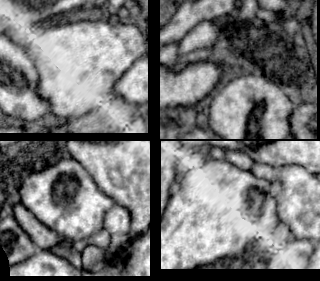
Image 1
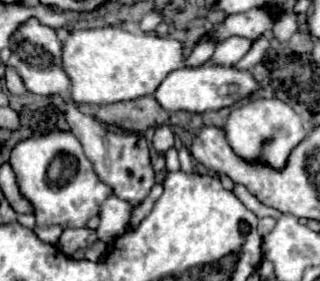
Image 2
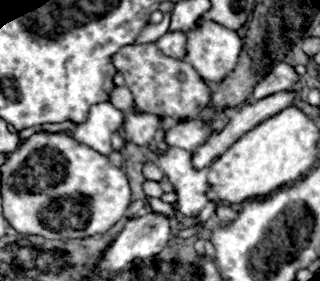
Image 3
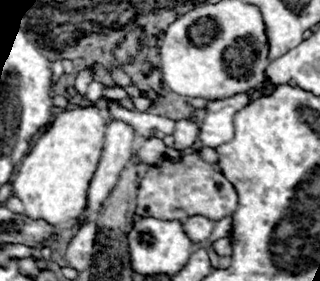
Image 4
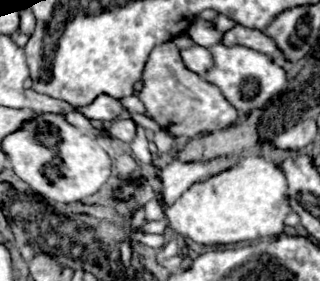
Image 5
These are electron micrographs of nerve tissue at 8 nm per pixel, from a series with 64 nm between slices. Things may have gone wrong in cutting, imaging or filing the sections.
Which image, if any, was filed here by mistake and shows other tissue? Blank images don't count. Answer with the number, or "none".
none

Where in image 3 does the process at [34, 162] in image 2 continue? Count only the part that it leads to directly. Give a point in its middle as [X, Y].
[213, 51]

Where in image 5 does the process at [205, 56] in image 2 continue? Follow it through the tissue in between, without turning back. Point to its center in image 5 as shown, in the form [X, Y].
[153, 212]

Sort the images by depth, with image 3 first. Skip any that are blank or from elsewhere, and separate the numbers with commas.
3, 4, 5, 1, 2

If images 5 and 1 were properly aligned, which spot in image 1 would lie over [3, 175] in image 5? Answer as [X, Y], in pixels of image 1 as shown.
[309, 104]

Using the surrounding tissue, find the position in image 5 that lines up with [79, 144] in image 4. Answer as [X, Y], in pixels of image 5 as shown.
[210, 205]

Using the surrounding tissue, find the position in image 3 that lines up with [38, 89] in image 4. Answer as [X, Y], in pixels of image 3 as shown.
[241, 240]

